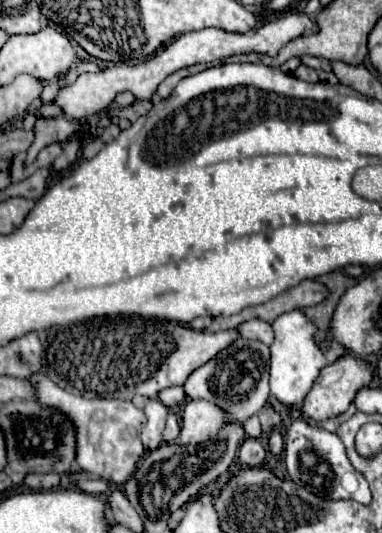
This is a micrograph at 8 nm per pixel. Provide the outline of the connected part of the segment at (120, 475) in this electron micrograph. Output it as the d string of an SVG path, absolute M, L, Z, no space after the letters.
M34 373L26 379L36 391L36 401L42 407L50 407L66 415L76 431L76 463L86 473L112 481L126 483L134 471L138 469L138 461L142 457L142 441L140 431L146 425L146 415L142 409L136 409L130 401L120 399L84 399L76 397L56 383L52 383L44 373Z

